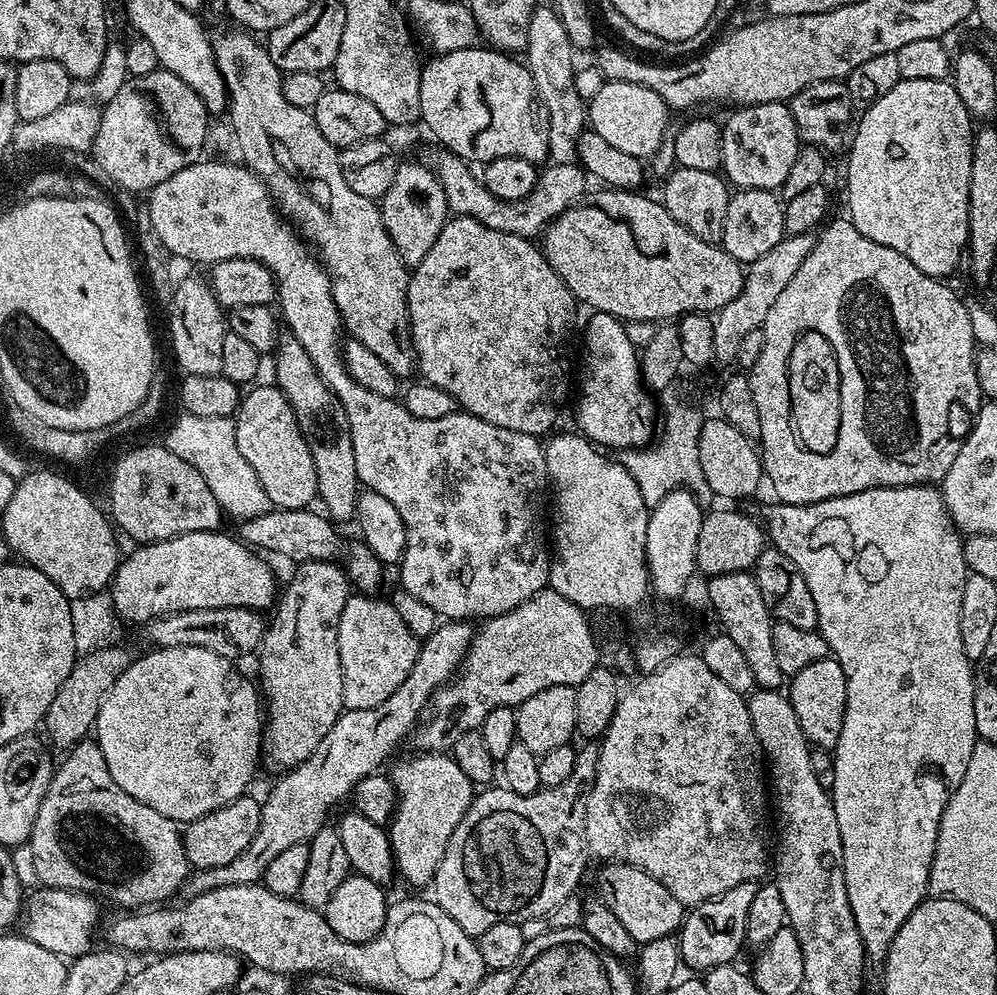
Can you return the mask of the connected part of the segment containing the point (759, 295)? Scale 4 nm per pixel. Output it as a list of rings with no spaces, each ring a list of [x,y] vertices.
[[[803,232],[797,236],[784,235],[767,254],[762,254],[753,264],[747,265],[744,274],[744,285],[738,294],[738,298],[726,302],[719,312],[712,316],[712,325],[714,326],[714,354],[716,355],[715,363],[736,364],[736,355],[738,346],[753,330],[764,327],[766,314],[770,314],[770,309],[778,299],[778,294],[786,290],[786,285],[794,279],[794,274],[798,274],[798,269],[802,262],[814,250],[816,245],[816,236],[812,232]]]

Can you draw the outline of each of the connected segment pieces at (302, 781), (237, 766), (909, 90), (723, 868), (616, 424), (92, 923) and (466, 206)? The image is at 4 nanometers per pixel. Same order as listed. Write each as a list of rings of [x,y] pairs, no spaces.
[[[453,620],[442,622],[434,634],[423,637],[414,670],[410,670],[406,682],[402,682],[402,686],[398,686],[398,690],[394,690],[386,702],[370,710],[350,708],[341,712],[338,722],[330,726],[330,734],[318,742],[314,754],[310,754],[310,758],[306,758],[306,762],[297,768],[289,768],[283,773],[277,779],[280,781],[273,786],[272,793],[263,797],[258,834],[254,834],[254,842],[250,842],[250,846],[246,846],[246,850],[238,854],[234,862],[226,862],[226,866],[193,871],[186,881],[187,891],[197,896],[222,886],[261,883],[266,866],[274,862],[277,854],[282,854],[282,850],[287,850],[289,846],[305,843],[318,834],[318,830],[329,823],[328,811],[339,800],[347,801],[362,778],[377,775],[383,769],[380,767],[384,759],[403,740],[407,741],[411,737],[437,690],[448,683],[464,663],[473,635],[471,623]]]
[[[198,646],[157,648],[148,650],[145,656],[144,653],[137,655],[135,662],[122,674],[122,678],[114,682],[114,686],[100,704],[94,739],[102,750],[102,758],[106,758],[106,766],[110,766],[110,778],[114,778],[114,782],[118,782],[118,786],[122,786],[122,790],[126,790],[130,798],[138,798],[138,802],[150,806],[150,810],[158,810],[158,814],[185,825],[234,802],[234,798],[249,791],[248,783],[251,782],[256,767],[259,769],[262,764],[262,696],[257,685],[253,681],[252,685],[236,667],[233,661],[214,654],[214,650]]]
[[[901,80],[894,90],[878,98],[859,113],[847,145],[848,212],[847,219],[878,246],[898,250],[902,258],[910,258],[927,276],[948,278],[960,264],[968,246],[970,214],[970,158],[974,118],[962,106],[958,90],[948,80]]]
[[[674,655],[658,666],[658,670],[641,675],[641,680],[621,695],[614,718],[599,741],[598,774],[586,802],[586,842],[589,853],[595,859],[597,856],[597,861],[632,864],[641,868],[646,874],[658,878],[658,882],[662,882],[662,886],[666,886],[666,890],[670,890],[680,904],[695,906],[717,899],[742,882],[760,882],[767,877],[764,875],[770,872],[770,796],[766,791],[766,760],[754,734],[747,699],[738,690],[730,690],[722,678],[715,676],[710,666],[706,666],[703,655],[684,655]]]
[[[593,311],[591,315],[584,328],[584,365],[580,368],[580,401],[576,404],[575,427],[585,440],[591,440],[604,450],[643,448],[651,445],[654,440],[652,427],[655,424],[657,427],[658,424],[658,408],[654,403],[653,393],[646,387],[644,377],[640,375],[638,349],[630,342],[625,321],[605,312]]]
[[[37,887],[27,897],[26,903],[23,905],[23,935],[30,937],[34,942],[38,942],[38,946],[46,946],[46,950],[59,956],[65,958],[81,956],[93,951],[92,935],[95,934],[96,923],[100,920],[99,906],[101,907],[97,897],[88,896],[85,892]]]
[[[444,150],[441,151],[441,153],[441,156],[436,160],[436,164],[434,163],[434,171],[436,177],[440,179],[440,185],[448,199],[449,213],[451,213],[452,216],[474,218],[478,222],[482,222],[482,226],[490,226],[490,230],[502,230],[502,234],[514,234],[515,236],[527,236],[529,238],[539,237],[554,218],[561,216],[566,209],[572,207],[573,204],[577,203],[577,201],[585,195],[584,180],[586,181],[586,173],[584,169],[580,167],[579,163],[549,163],[547,167],[537,175],[534,190],[530,190],[530,194],[526,194],[526,198],[507,200],[506,198],[494,198],[494,194],[490,194],[490,190],[486,190],[483,179],[481,179],[477,173],[475,176],[475,174],[468,169],[471,168],[469,161],[457,156],[456,153],[451,150]]]

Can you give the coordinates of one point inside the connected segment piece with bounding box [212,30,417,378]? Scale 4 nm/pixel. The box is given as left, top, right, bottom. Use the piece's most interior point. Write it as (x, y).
(280, 143)

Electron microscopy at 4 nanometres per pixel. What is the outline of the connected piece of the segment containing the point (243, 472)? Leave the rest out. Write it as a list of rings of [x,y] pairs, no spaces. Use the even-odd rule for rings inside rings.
[[[180,414],[180,417],[168,428],[168,433],[162,437],[162,443],[182,462],[190,462],[202,478],[206,478],[206,486],[218,498],[218,506],[224,511],[225,517],[243,522],[250,518],[258,518],[262,514],[273,511],[274,505],[270,502],[270,494],[258,482],[258,474],[254,474],[254,466],[242,458],[242,450],[238,450],[236,437],[236,422],[231,416],[218,418],[202,418]]]

